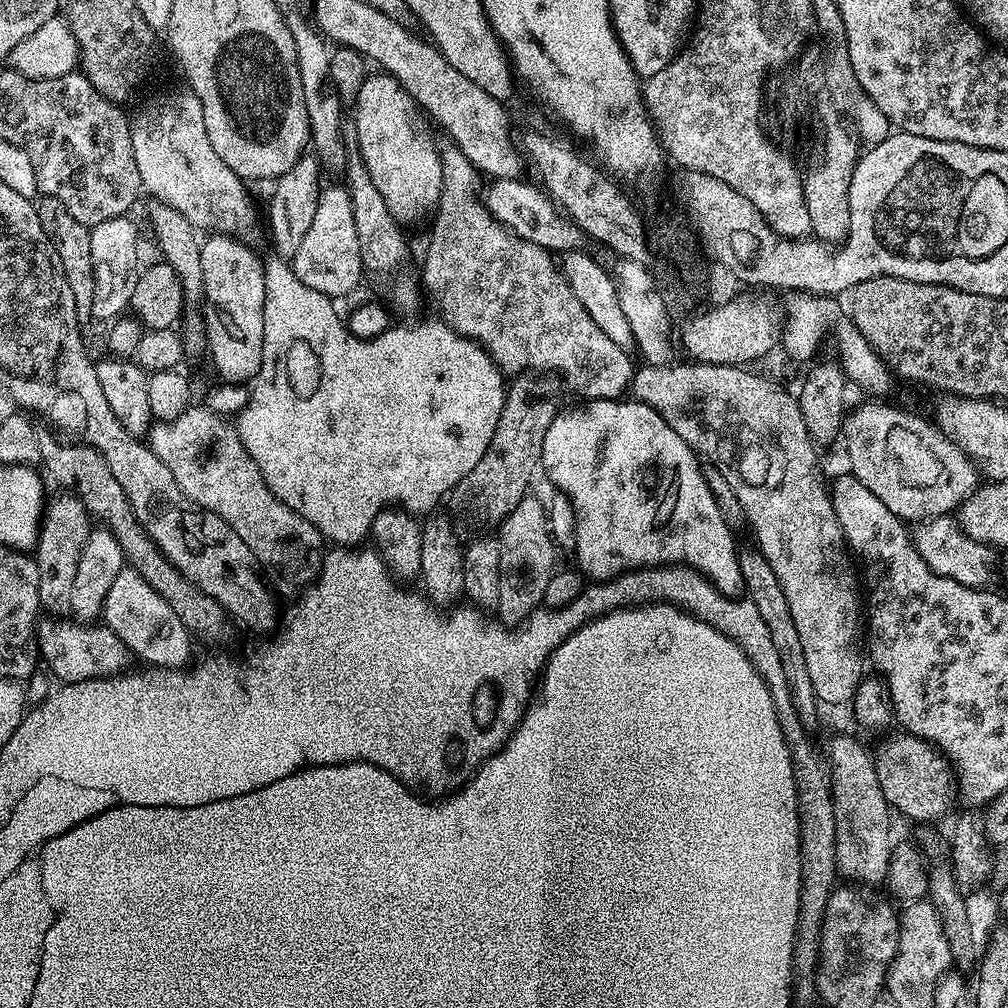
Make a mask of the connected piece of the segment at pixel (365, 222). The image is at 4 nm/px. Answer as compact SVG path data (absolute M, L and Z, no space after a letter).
M355 119L342 120L341 136L346 148L346 166L344 175L345 187L348 189L351 200L351 210L354 211L354 230L357 231L358 252L362 257L365 271L372 274L388 274L394 271L406 258L408 248L403 234L400 232L399 223L393 218L386 206L385 199L379 193L365 163L362 162L358 152L358 132Z

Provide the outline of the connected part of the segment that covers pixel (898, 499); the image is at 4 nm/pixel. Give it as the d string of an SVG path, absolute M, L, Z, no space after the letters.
M860 404L853 412L851 409L844 417L842 444L848 447L850 472L886 504L887 510L905 522L921 522L955 513L982 483L979 467L931 419L923 420L890 404Z

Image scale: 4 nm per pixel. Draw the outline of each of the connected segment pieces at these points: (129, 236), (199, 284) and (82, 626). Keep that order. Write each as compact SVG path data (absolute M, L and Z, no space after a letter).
M127 215L111 216L106 222L93 224L90 228L90 258L93 264L94 300L93 321L112 322L129 307L138 277L136 263L140 260L140 236L136 224Z
M152 200L148 204L148 220L162 252L161 257L172 266L172 270L174 270L181 284L182 300L186 309L180 320L183 353L188 358L196 358L207 351L207 333L204 331L204 317L198 311L203 303L205 286L201 266L201 243L199 239L196 240L196 236L198 236L196 229L188 219L178 213L178 210L174 210L173 207L166 206L165 203L160 201Z
M70 618L41 619L36 626L36 647L41 659L46 660L57 681L66 684L106 677L102 662L110 662L110 650L118 636L102 624L89 624Z

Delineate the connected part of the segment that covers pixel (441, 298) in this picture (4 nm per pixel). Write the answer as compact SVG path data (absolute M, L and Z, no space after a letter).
M448 142L443 145L440 152L440 161L442 162L442 178L440 186L440 199L438 207L440 213L436 216L436 225L432 228L432 237L428 240L428 253L424 256L424 280L422 279L423 291L432 299L432 304L437 308L439 319L448 324L460 336L465 336L468 340L474 340L480 347L485 348L490 354L490 358L500 367L501 372L505 374L555 374L572 392L577 392L580 398L585 401L590 400L615 400L623 397L632 383L632 374L634 371L634 363L628 357L629 353L623 348L614 346L614 342L610 342L610 338L606 338L606 334L602 334L602 330L598 330L598 326L594 326L594 318L590 318L590 314L586 314L586 310L582 306L582 302L578 302L578 298L570 290L568 284L562 279L561 273L558 271L556 264L550 252L544 248L538 247L534 242L524 241L522 238L515 236L513 232L509 232L503 224L493 218L484 207L481 197L476 196L476 179L478 173L476 167L472 165L466 158L466 154L462 154L462 150L455 144Z

